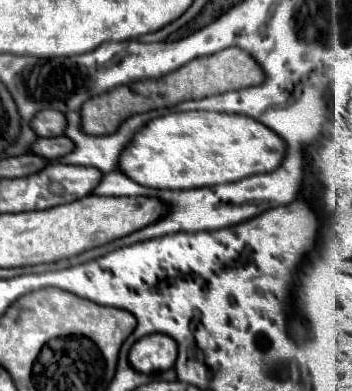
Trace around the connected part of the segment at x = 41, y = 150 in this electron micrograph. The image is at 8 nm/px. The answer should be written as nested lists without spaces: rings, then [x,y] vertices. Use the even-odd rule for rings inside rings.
[[[49,137],[49,139],[37,139],[31,147],[31,151],[39,157],[45,157],[49,161],[57,161],[63,155],[71,153],[73,149],[73,141],[69,137]]]

